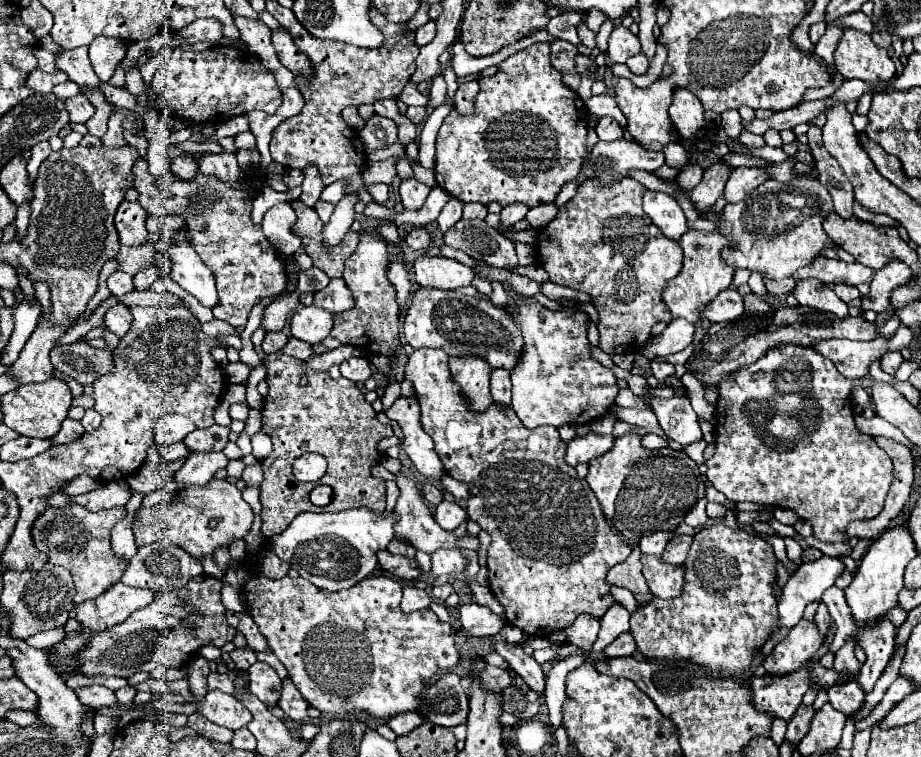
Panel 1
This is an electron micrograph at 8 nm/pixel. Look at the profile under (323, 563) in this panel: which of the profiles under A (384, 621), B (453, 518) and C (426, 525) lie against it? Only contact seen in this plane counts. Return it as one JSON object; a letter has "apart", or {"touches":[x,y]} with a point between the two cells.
{"A":{"touches":[331,590]},"B":"apart","C":{"touches":[397,521]}}

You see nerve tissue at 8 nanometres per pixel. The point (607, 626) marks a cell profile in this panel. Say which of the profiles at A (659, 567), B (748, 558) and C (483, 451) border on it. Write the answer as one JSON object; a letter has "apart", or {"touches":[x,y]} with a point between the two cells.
{"A":"apart","B":{"touches":[629,623]},"C":{"touches":[607,610]}}

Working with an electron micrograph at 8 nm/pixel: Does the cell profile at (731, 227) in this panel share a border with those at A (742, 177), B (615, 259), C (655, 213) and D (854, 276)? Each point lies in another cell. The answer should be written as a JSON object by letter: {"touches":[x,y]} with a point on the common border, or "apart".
{"A":{"touches":[749,194]},"B":"apart","C":"apart","D":{"touches":[804,265]}}

